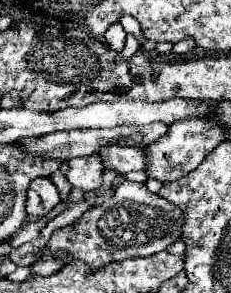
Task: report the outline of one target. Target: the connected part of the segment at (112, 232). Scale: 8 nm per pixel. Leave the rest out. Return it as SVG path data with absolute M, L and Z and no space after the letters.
M122 180L108 202L90 208L74 224L56 230L50 236L46 248L52 256L64 252L72 260L88 264L90 270L98 270L110 262L126 260L132 256L152 256L166 250L180 238L182 224L182 212L174 208L174 204L148 192L144 184Z

